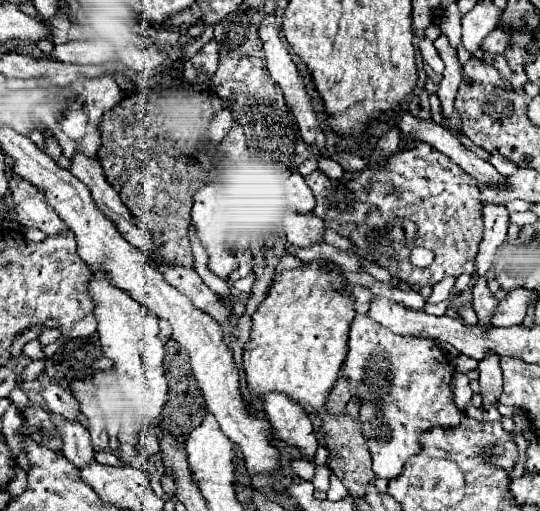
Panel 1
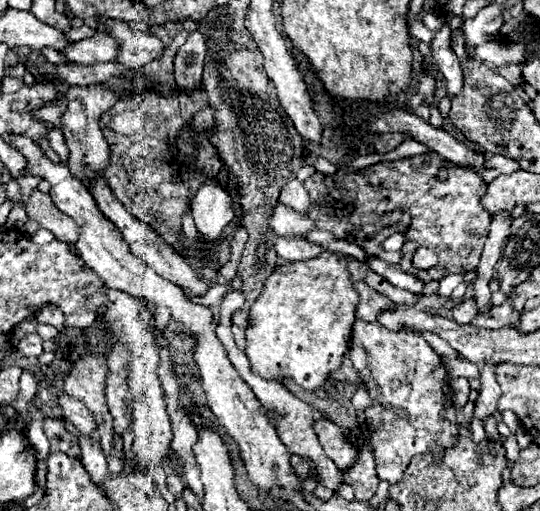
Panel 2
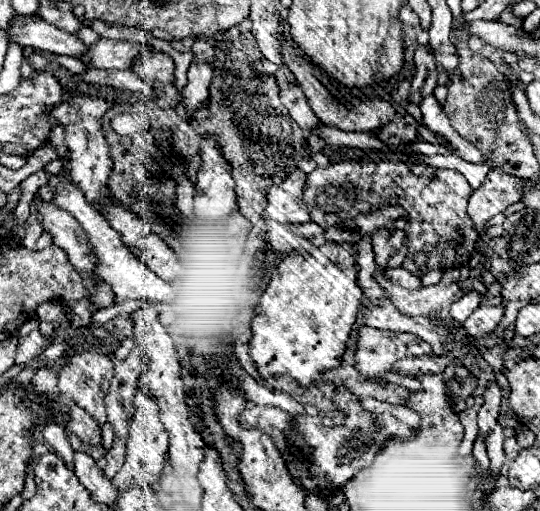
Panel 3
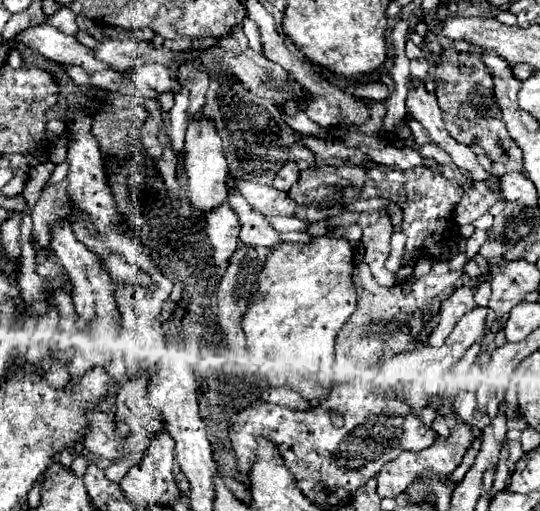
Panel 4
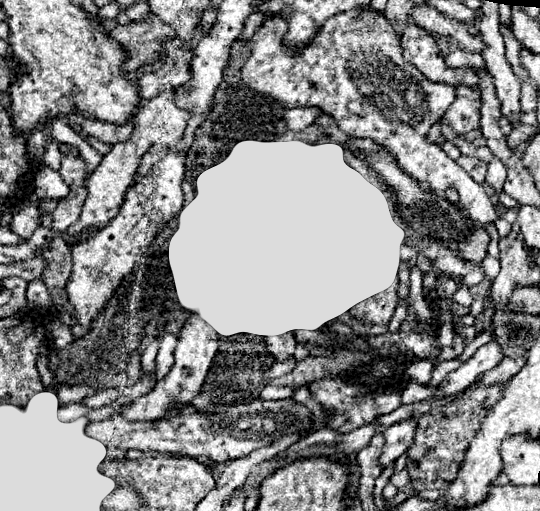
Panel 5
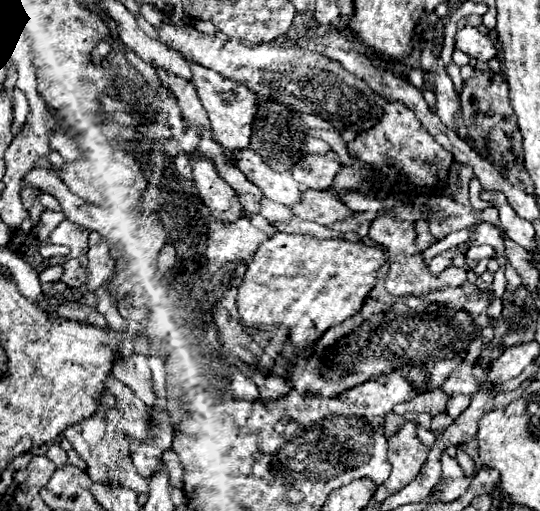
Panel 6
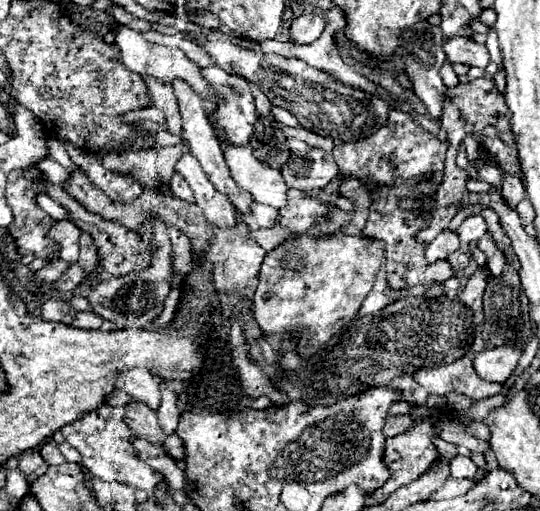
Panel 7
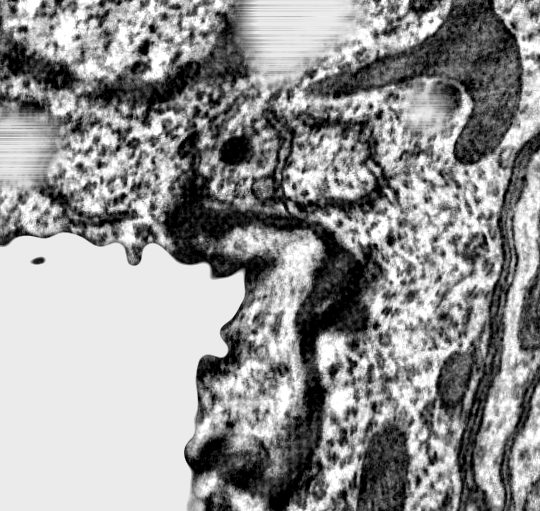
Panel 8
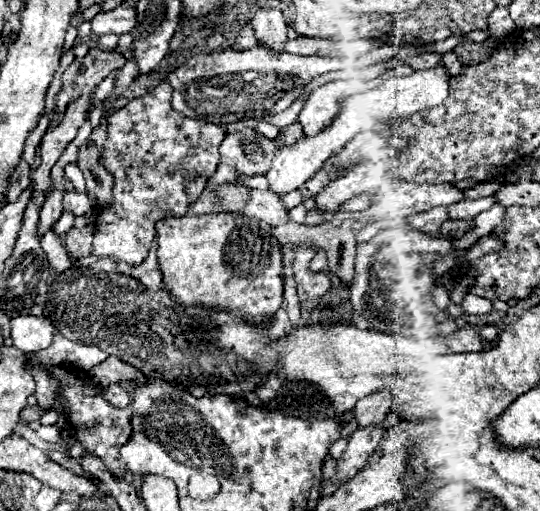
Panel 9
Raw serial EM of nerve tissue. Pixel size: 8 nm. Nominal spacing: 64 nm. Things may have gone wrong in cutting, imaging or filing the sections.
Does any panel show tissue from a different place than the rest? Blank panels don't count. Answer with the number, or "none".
8

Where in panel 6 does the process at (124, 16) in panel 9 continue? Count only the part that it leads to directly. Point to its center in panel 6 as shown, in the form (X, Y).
(468, 39)

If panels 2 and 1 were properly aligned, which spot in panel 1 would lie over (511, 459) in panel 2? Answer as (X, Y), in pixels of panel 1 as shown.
(515, 457)

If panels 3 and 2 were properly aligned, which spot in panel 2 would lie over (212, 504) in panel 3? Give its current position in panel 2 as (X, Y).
(214, 503)

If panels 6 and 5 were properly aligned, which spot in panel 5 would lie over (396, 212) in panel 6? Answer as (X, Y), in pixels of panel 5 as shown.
(368, 336)

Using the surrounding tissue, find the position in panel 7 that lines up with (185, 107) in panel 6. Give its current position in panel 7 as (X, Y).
(185, 108)

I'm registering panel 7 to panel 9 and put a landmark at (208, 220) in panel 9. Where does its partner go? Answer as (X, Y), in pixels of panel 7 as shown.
(337, 236)

